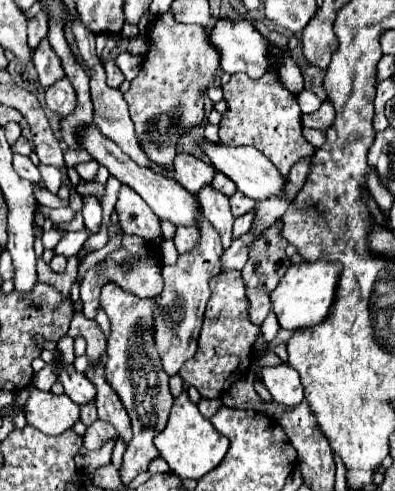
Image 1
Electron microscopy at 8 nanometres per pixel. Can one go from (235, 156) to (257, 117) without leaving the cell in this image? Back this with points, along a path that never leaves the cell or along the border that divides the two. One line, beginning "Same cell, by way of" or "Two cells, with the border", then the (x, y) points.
Two cells, with the border (221, 144), (256, 147), (267, 159), (270, 159), (277, 166), (280, 174), (288, 176)

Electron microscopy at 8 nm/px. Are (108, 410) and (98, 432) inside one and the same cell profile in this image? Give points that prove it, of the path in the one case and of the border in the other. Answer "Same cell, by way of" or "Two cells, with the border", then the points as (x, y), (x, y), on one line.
Two cells, with the border (98, 418), (101, 421), (108, 421), (109, 423), (111, 423), (113, 427), (115, 427), (116, 438)

